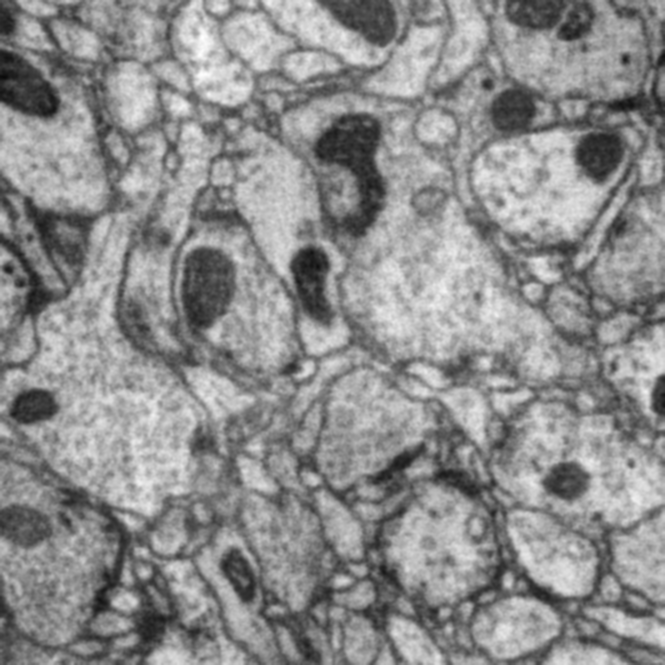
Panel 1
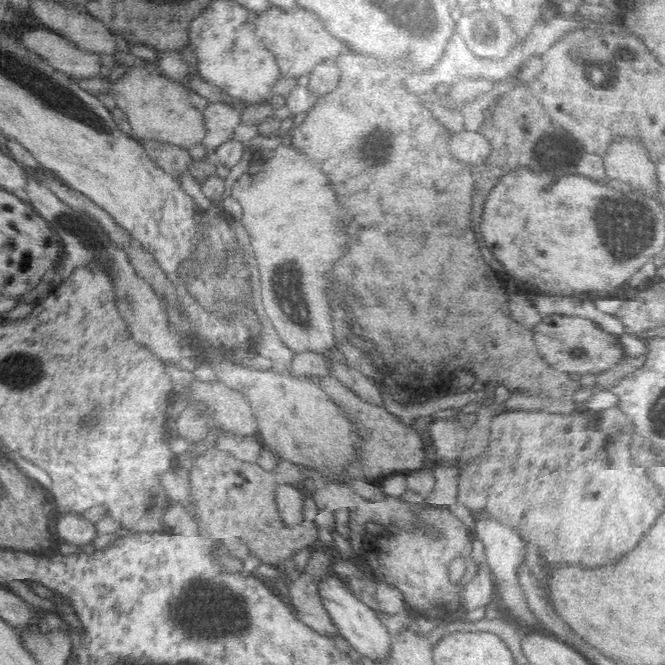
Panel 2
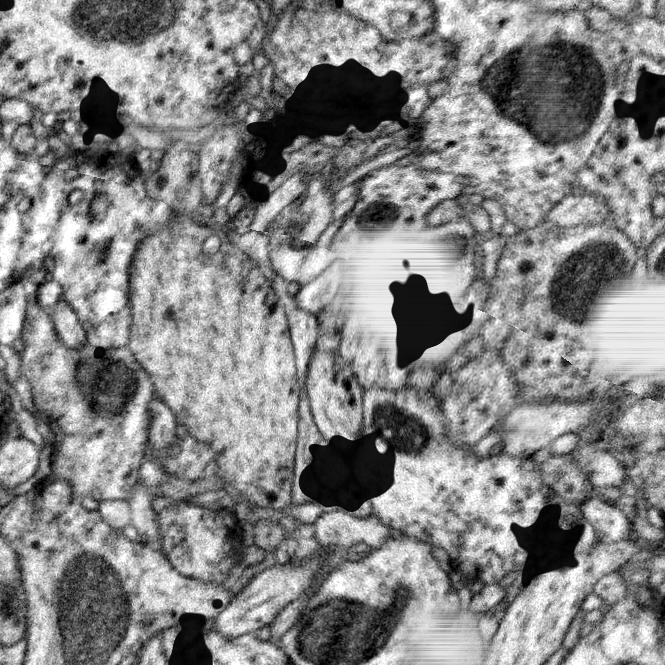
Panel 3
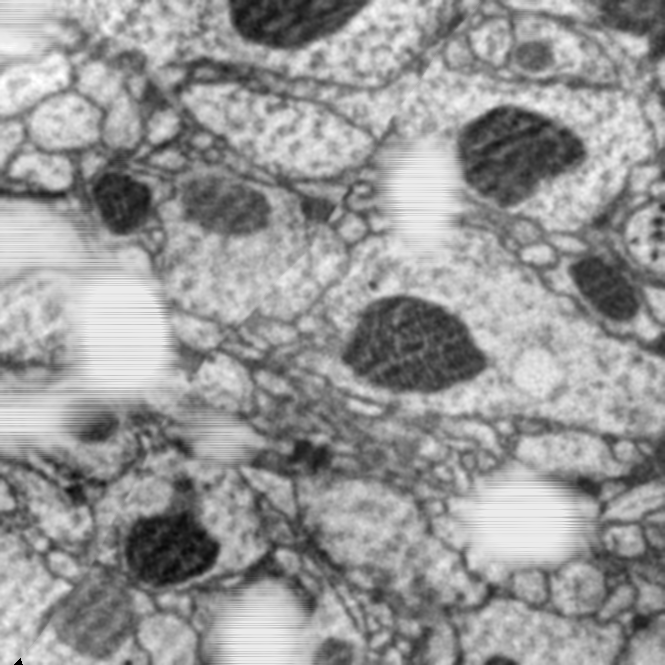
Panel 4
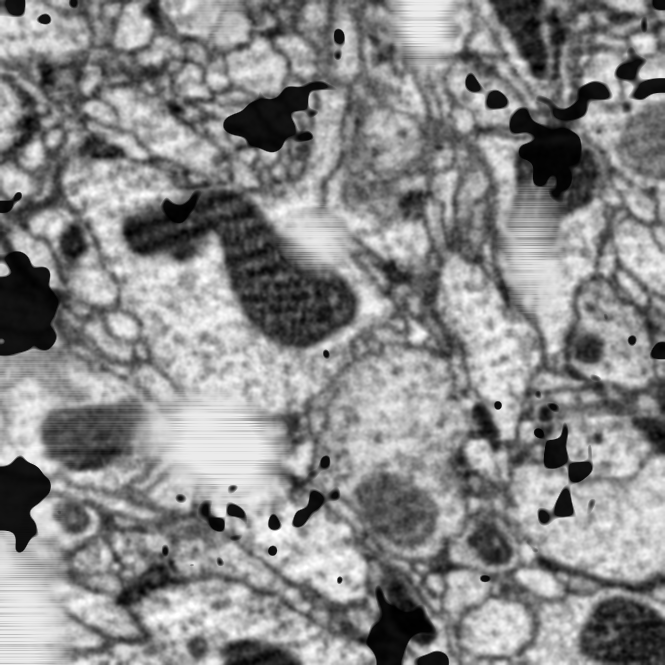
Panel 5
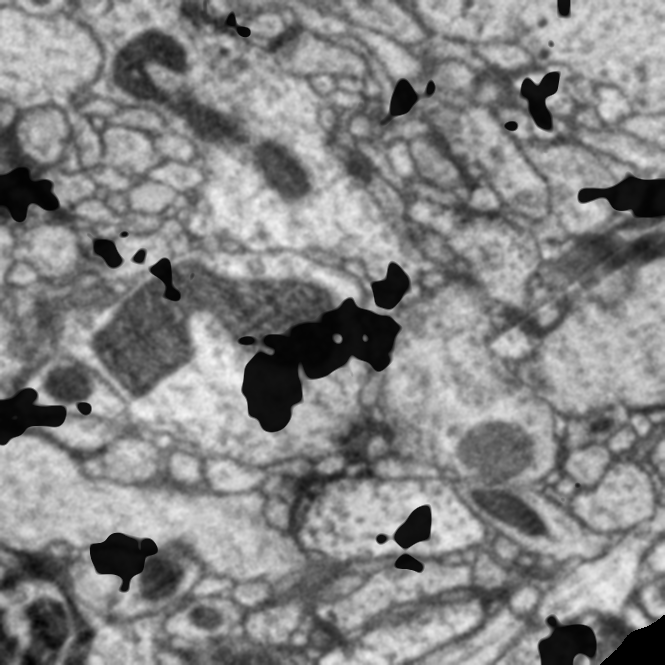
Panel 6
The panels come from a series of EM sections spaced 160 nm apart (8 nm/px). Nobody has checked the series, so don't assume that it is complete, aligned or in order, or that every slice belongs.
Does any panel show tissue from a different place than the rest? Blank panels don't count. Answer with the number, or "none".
3

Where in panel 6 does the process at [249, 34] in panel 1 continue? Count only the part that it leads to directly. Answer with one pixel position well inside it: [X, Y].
[132, 152]

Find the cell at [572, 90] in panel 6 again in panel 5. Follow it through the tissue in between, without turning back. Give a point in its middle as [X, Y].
[638, 252]

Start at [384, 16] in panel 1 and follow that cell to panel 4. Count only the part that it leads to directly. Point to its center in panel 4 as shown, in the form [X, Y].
[546, 660]

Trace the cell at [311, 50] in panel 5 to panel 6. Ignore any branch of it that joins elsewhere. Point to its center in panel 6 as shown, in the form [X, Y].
[139, 118]

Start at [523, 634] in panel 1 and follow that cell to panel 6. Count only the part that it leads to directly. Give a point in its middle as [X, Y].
[625, 497]

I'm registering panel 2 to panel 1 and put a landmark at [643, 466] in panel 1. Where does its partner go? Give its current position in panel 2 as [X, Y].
[635, 491]

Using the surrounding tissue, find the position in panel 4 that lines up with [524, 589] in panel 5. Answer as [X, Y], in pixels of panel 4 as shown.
[60, 163]

